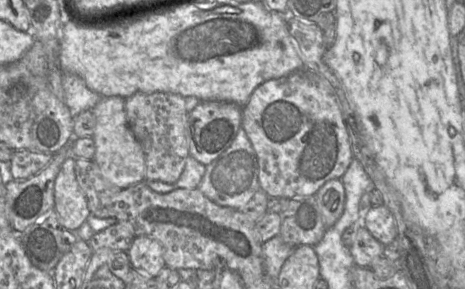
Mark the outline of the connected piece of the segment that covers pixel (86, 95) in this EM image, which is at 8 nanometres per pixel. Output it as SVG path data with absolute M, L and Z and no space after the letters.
M63 73L63 89L64 103L73 118L82 111L92 110L102 97L90 90L80 76L72 73Z

